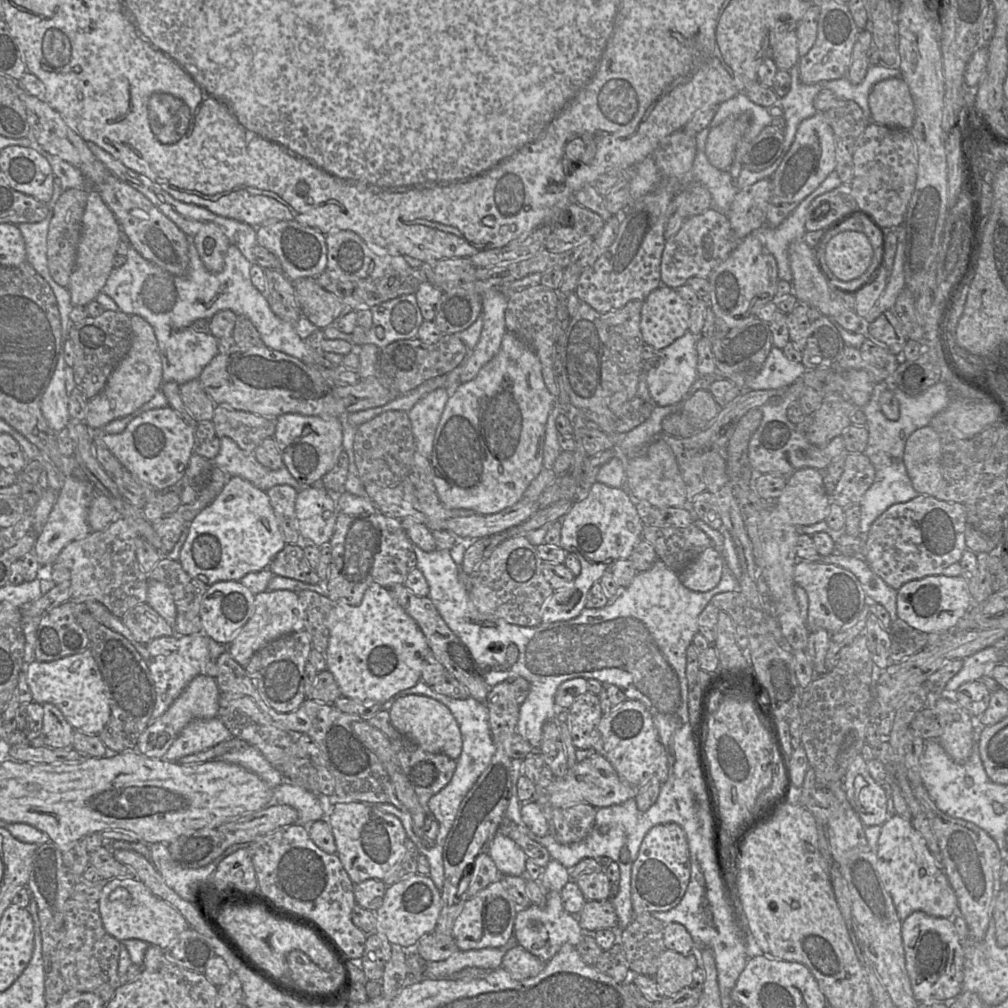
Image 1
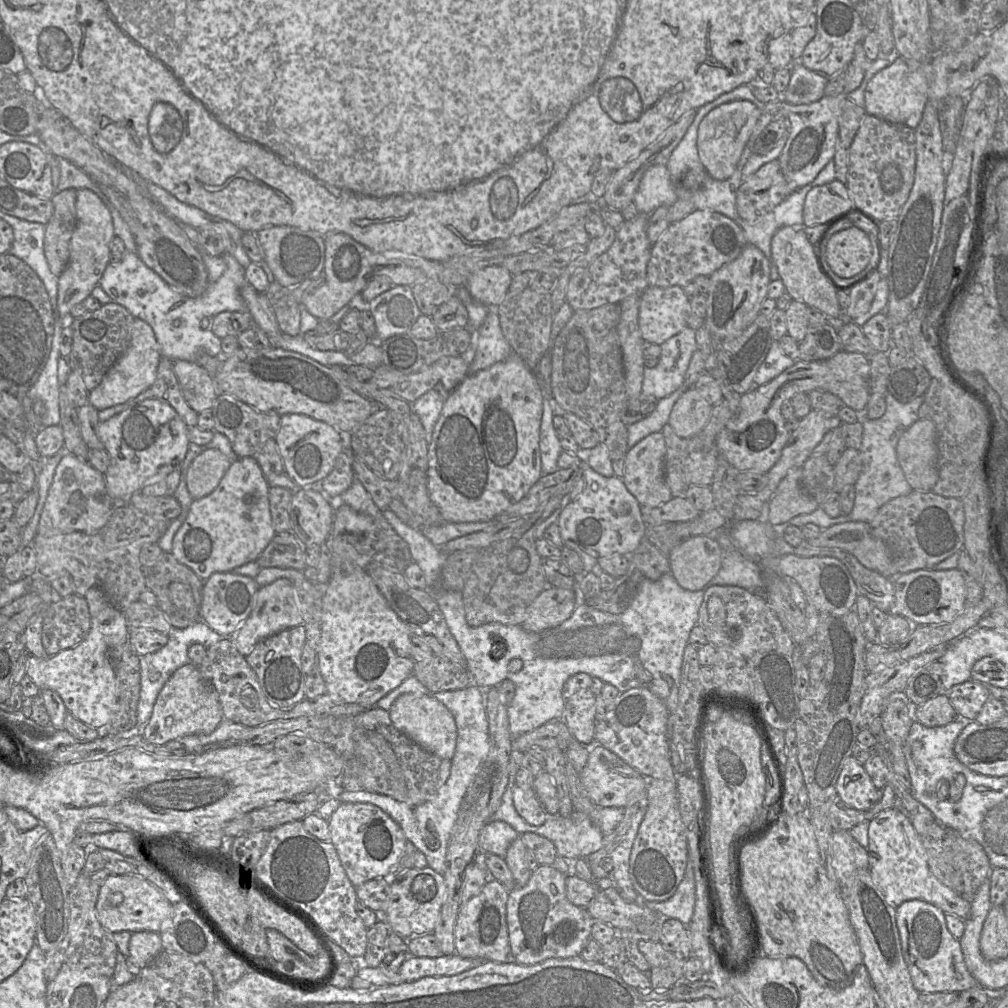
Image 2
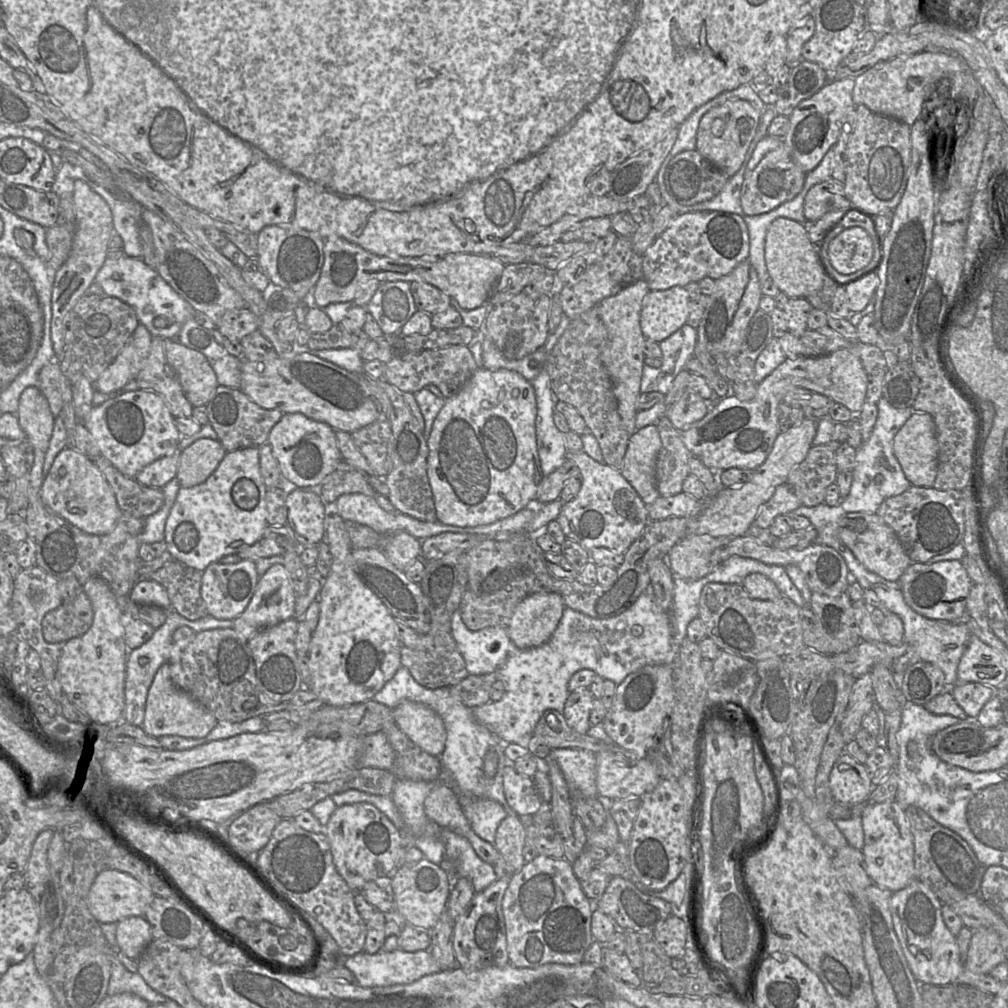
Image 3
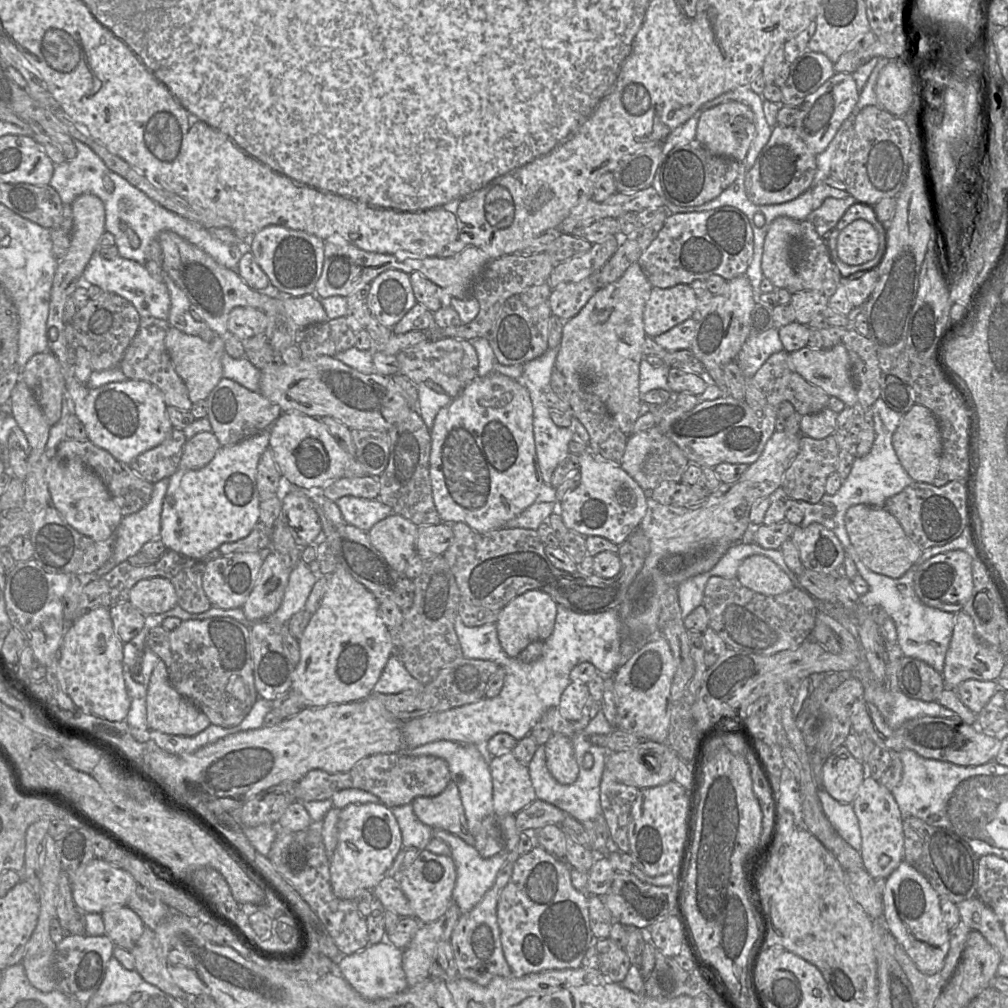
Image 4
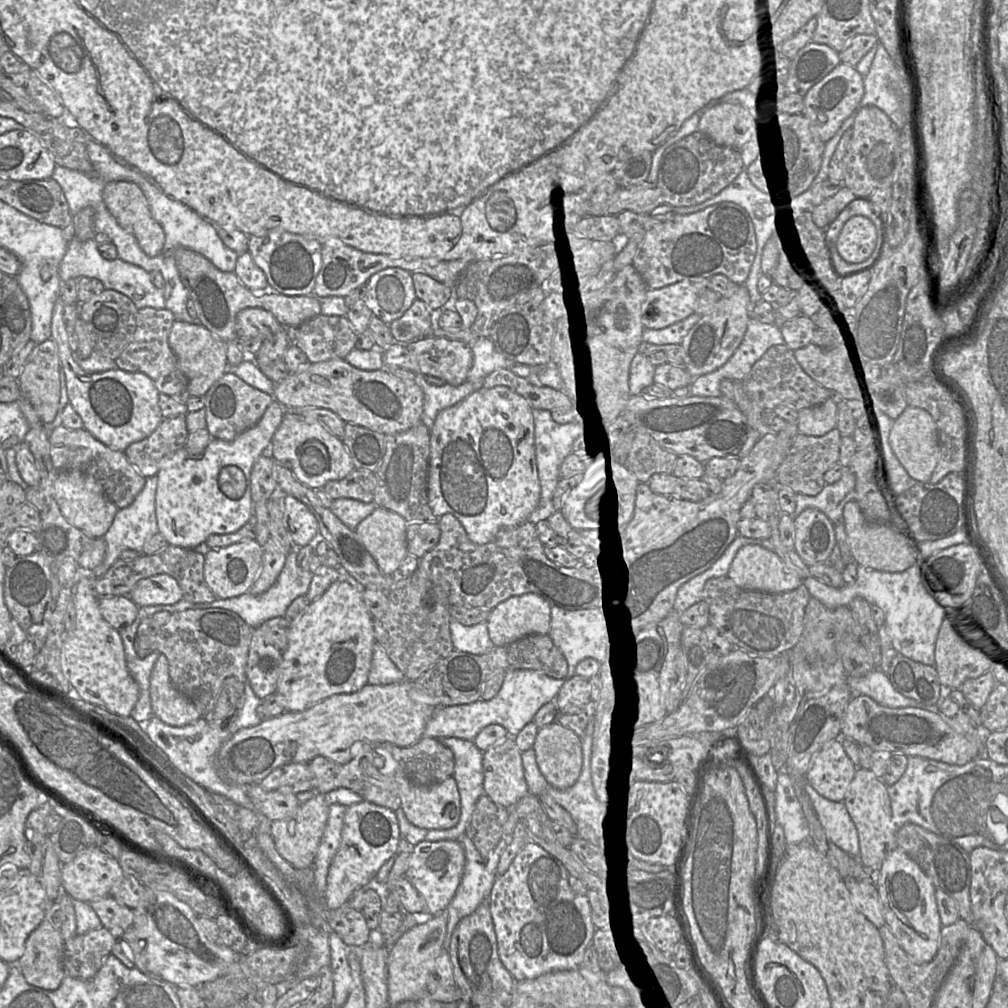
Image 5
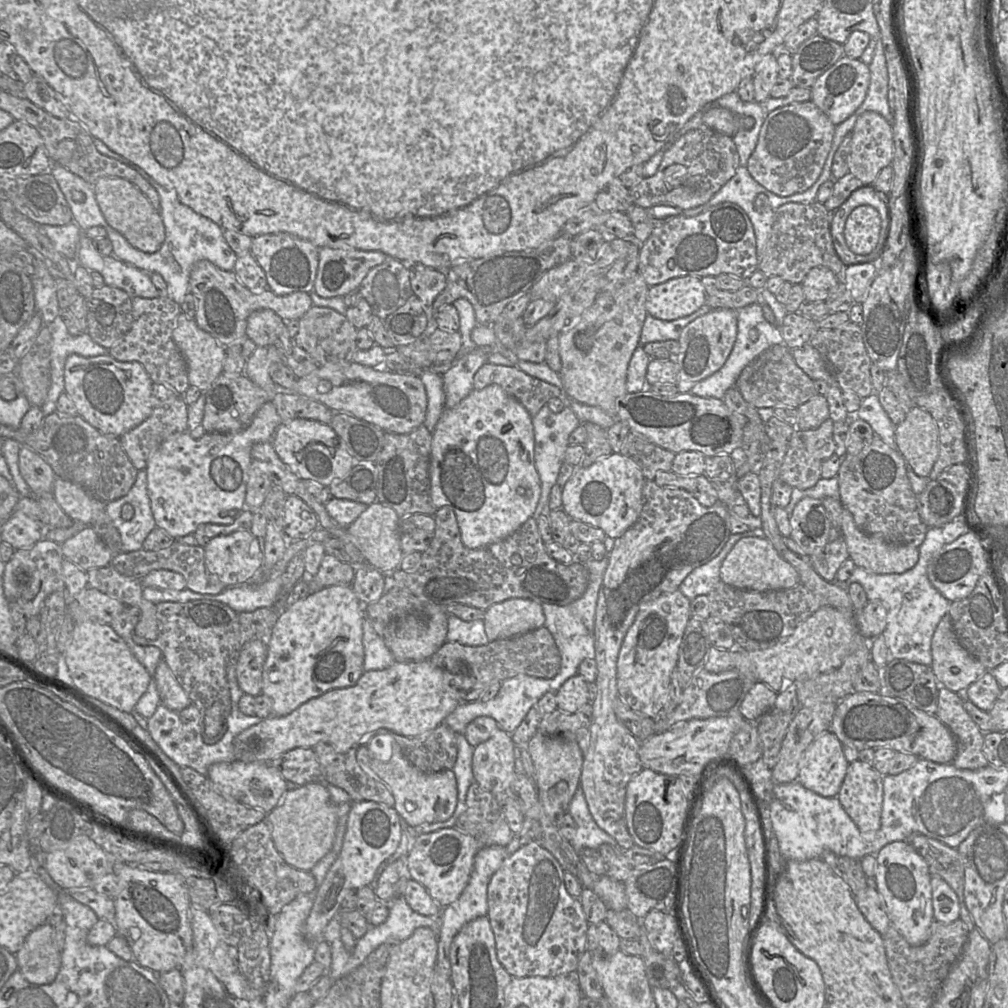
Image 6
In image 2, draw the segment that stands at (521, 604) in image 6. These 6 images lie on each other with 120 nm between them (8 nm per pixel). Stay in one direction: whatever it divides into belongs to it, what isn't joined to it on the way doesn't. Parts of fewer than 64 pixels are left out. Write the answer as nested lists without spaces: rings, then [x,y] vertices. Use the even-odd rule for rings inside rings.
[[[548,586],[529,606],[521,627],[537,633],[558,626],[572,615],[576,606],[577,593],[574,588]]]

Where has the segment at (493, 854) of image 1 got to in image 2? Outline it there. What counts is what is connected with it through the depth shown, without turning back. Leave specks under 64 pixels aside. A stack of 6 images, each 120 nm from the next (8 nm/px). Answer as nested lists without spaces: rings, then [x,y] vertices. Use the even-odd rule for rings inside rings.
[[[490,820],[480,831],[479,851],[504,859],[510,844],[520,836],[509,824],[500,820]]]

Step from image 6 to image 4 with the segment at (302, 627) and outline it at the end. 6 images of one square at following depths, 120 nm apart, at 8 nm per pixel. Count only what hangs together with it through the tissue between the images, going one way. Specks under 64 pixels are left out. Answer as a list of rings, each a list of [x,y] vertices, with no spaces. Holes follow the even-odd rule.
[[[339,562],[335,571],[327,577],[327,589],[322,599],[321,605],[318,610],[311,615],[311,619],[307,627],[305,628],[302,636],[298,639],[300,648],[300,661],[296,665],[293,672],[293,680],[291,686],[291,691],[299,697],[300,703],[310,709],[325,707],[332,704],[350,703],[367,698],[373,693],[375,684],[379,680],[383,669],[387,664],[387,661],[393,654],[393,644],[391,636],[387,626],[383,623],[381,617],[379,616],[379,602],[375,598],[375,596],[370,591],[368,591],[361,583],[356,581],[354,577]]]

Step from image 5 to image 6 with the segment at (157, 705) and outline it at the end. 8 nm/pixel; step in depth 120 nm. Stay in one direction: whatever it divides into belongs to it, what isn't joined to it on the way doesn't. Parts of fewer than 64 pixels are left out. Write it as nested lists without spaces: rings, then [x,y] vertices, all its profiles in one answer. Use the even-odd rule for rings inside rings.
[[[164,659],[157,665],[154,679],[161,704],[171,711],[182,711],[192,704]]]

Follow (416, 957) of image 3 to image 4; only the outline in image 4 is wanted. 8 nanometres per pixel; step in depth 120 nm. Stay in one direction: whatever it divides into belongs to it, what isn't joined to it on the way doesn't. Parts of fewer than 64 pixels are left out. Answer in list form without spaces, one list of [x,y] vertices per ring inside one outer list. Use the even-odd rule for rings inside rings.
[[[384,939],[352,955],[341,956],[334,962],[339,966],[340,975],[360,996],[369,1001],[376,1001],[389,998],[409,988],[402,968],[402,953],[403,949],[398,949]]]

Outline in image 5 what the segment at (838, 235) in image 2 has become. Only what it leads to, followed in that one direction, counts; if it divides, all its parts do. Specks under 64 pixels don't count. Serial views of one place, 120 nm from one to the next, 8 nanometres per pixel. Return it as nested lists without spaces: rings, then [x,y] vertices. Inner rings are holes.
[[[855,215],[844,224],[837,239],[837,250],[848,263],[866,261],[877,244],[877,230],[866,216]]]

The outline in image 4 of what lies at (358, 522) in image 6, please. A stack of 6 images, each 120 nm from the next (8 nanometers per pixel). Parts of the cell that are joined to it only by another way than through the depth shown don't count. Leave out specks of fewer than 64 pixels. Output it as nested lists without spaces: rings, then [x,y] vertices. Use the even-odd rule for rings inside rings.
[[[398,514],[377,522],[368,532],[372,545],[398,573],[403,573],[408,561],[416,554],[418,526]]]

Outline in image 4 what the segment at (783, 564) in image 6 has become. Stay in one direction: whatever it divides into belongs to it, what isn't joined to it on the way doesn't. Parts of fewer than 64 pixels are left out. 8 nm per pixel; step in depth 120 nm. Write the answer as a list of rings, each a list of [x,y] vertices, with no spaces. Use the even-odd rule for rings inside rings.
[[[760,554],[747,557],[739,566],[736,578],[744,587],[767,596],[780,595],[795,587],[776,563]]]

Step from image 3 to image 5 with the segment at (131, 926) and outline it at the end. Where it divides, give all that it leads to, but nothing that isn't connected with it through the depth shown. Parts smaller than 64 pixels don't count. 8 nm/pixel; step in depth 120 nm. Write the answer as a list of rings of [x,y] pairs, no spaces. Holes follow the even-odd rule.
[[[111,896],[91,901],[89,905],[99,917],[102,926],[116,939],[121,939],[123,933],[133,924],[133,910]]]

